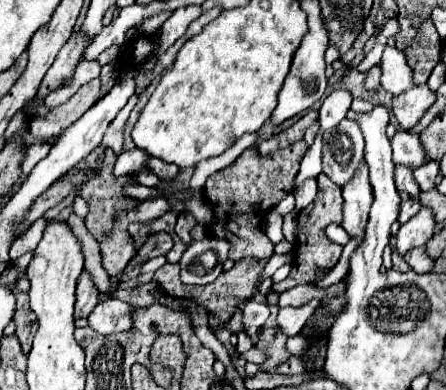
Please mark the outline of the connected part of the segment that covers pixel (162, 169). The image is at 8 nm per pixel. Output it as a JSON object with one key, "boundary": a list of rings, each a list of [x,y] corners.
{"boundary":[[[151,157],[147,161],[147,169],[151,169],[151,173],[155,173],[161,181],[173,181],[179,173],[179,167],[177,165],[171,165],[171,163],[163,163],[155,157]]]}

